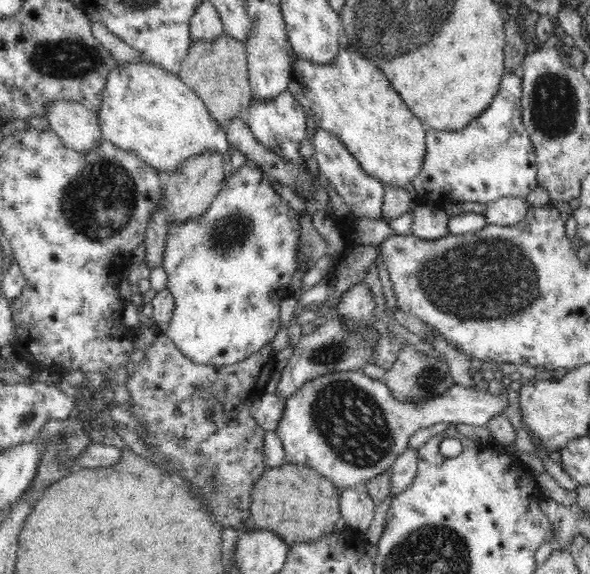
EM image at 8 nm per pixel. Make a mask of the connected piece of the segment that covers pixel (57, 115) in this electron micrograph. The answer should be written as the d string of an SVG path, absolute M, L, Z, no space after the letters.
M53 101L47 110L46 119L51 131L54 131L63 145L77 152L91 152L97 149L102 139L98 114L85 109L84 105L74 101Z

